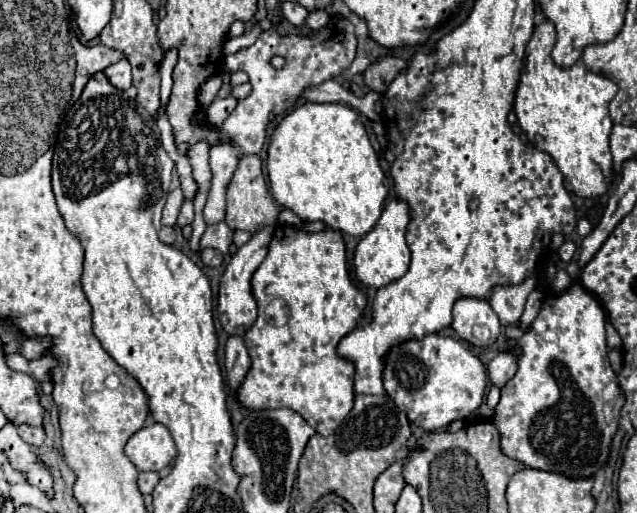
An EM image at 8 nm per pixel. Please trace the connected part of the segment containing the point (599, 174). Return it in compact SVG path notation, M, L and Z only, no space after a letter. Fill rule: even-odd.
M552 21L540 23L530 43L526 45L526 61L520 75L514 113L528 141L548 153L564 175L564 187L580 197L602 195L612 179L612 153L608 137L612 119L608 117L608 103L618 91L618 85L604 75L588 71L576 63L572 67L560 67L552 61L552 47L556 41L556 29Z

